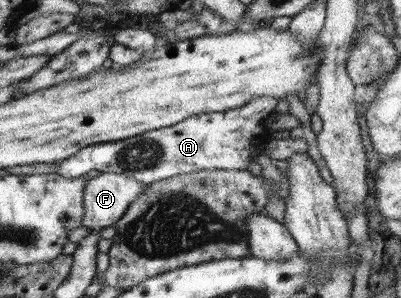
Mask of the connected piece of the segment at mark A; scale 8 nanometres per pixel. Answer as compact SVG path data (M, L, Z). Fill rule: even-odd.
M258 97L237 109L215 113L200 113L199 115L188 117L184 121L179 121L179 123L171 127L154 129L135 137L128 137L127 140L97 144L96 146L90 145L83 148L79 153L75 153L72 157L62 160L55 173L66 177L66 179L78 179L78 177L86 176L88 171L96 169L96 171L101 173L121 173L126 175L126 177L133 177L144 185L149 185L156 181L176 177L177 175L202 170L226 169L226 171L244 171L248 169L250 163L256 161L256 156L260 152L270 156L270 153L263 149L263 145L271 137L265 132L265 121L266 118L276 113L277 104L278 100L274 97Z

